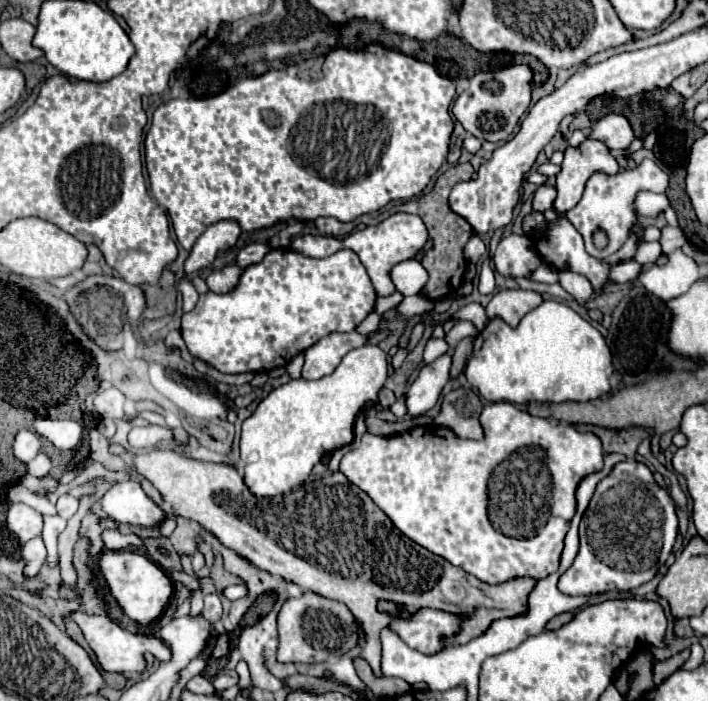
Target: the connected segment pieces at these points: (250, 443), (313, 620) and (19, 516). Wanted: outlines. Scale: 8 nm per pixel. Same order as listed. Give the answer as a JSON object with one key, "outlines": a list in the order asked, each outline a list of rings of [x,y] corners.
{"outlines":[[[[368,343],[350,351],[332,375],[316,381],[296,379],[274,389],[242,425],[240,459],[246,463],[244,483],[250,493],[256,497],[284,495],[302,485],[324,455],[350,445],[354,439],[356,415],[368,403],[376,403],[386,377],[388,355],[380,347]]],[[[306,591],[298,599],[286,599],[278,615],[280,645],[276,659],[280,663],[322,663],[330,657],[342,657],[358,645],[358,629],[350,609],[322,595]]],[[[8,507],[8,529],[24,545],[28,539],[32,539],[32,535],[40,535],[42,531],[38,511],[32,507]]]]}

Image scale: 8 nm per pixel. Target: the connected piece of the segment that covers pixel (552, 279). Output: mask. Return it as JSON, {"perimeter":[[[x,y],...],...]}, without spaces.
{"perimeter":[[[546,264],[540,265],[540,269],[536,269],[532,273],[532,279],[540,281],[540,283],[556,283],[559,281],[558,272]]]}

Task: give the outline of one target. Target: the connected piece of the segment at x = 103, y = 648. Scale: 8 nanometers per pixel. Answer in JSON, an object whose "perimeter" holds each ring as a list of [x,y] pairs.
{"perimeter":[[[72,612],[70,617],[82,629],[84,639],[94,651],[100,667],[104,671],[120,671],[120,673],[142,673],[146,669],[144,653],[128,653],[126,635],[122,635],[120,625],[116,625],[110,617],[88,615],[88,613]]]}

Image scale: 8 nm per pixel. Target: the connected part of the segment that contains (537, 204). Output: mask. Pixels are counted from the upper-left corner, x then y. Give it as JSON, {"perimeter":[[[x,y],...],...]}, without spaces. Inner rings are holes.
{"perimeter":[[[542,185],[542,187],[538,187],[538,191],[534,193],[534,203],[532,203],[532,207],[534,207],[536,211],[552,209],[554,197],[556,197],[556,189],[550,187],[550,185]]]}

